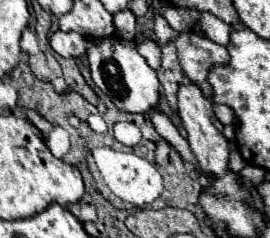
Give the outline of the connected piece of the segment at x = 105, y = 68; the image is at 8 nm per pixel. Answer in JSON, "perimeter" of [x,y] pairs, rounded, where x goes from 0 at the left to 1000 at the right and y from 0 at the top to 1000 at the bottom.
{"perimeter":[[[452,155],[430,164],[356,164],[326,189],[326,265],[341,340],[370,366],[378,391],[407,408],[444,475],[541,475],[563,466],[593,424],[593,340],[578,298],[548,282],[533,239],[511,223],[496,172]]]}

